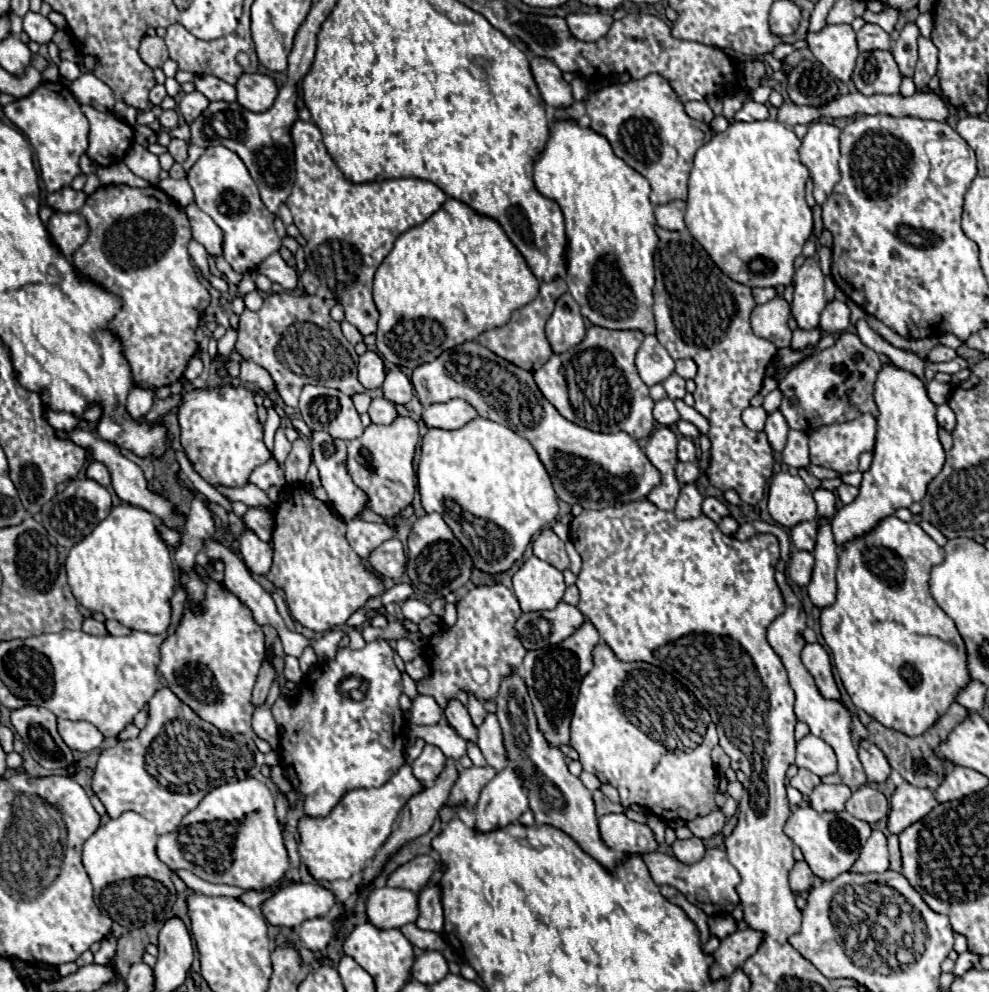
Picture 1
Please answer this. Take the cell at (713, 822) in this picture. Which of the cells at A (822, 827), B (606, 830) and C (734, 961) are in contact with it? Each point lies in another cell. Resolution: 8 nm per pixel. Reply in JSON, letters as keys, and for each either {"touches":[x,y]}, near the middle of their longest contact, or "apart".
{"A":"apart","B":"apart","C":"apart"}

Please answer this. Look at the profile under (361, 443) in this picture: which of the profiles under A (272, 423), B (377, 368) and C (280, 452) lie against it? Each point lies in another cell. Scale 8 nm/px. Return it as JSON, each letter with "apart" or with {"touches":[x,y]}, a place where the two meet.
{"A":"apart","B":"apart","C":"apart"}

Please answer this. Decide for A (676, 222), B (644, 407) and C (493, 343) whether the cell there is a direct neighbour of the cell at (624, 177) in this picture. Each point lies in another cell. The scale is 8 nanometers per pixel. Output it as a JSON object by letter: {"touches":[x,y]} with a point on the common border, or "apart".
{"A":{"touches":[654,214]},"B":{"touches":[618,329]},"C":{"touches":[565,284]}}

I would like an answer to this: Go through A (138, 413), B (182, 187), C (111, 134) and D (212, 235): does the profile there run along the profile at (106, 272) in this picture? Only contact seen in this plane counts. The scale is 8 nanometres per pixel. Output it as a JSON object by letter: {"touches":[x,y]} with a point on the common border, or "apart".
{"A":{"touches":[143,388]},"B":{"touches":[169,197]},"C":"apart","D":{"touches":[188,222]}}

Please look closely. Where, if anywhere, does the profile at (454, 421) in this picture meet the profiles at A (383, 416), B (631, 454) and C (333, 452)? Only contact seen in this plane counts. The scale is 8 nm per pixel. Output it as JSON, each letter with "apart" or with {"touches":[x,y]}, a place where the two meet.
{"A":"apart","B":{"touches":[454,398]},"C":"apart"}

